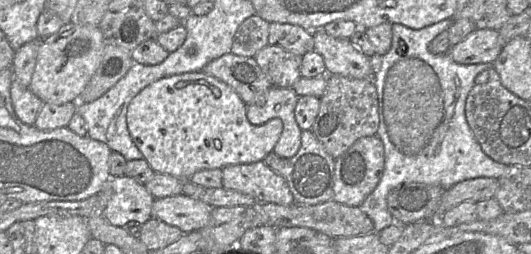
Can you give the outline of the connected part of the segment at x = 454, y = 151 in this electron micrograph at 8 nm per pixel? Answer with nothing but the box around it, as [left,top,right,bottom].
[360,19,509,233]

